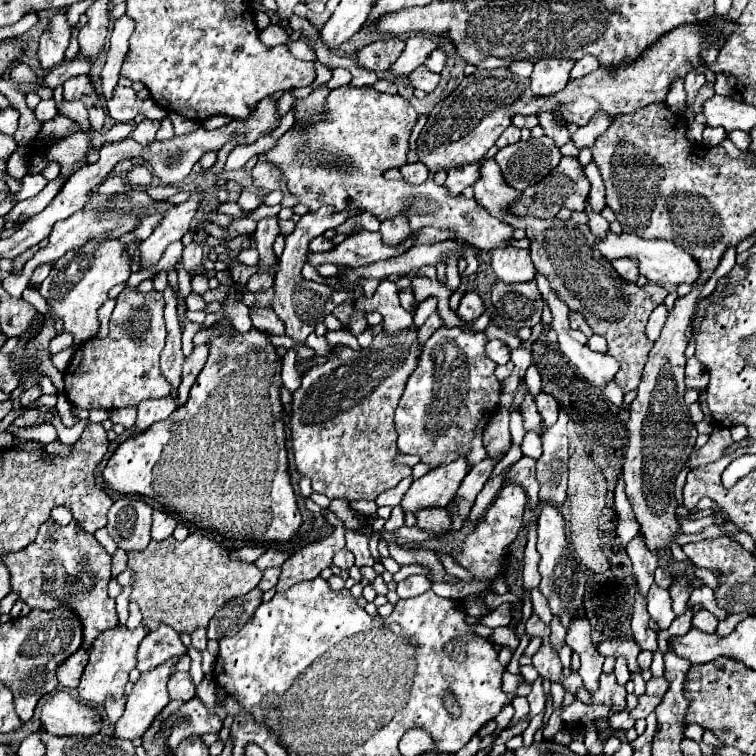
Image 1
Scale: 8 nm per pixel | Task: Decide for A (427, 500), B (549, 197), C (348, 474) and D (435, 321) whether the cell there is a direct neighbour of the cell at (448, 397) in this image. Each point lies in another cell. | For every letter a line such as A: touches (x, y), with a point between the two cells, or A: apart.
A: touches (453, 462)
B: apart
C: touches (399, 400)
D: touches (432, 333)

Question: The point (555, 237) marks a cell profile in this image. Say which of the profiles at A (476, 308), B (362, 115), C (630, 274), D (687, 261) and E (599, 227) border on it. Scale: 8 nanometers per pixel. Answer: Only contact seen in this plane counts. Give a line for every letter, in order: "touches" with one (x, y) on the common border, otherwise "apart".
A: apart
B: touches (492, 215)
C: touches (620, 275)
D: touches (601, 253)
E: touches (591, 231)

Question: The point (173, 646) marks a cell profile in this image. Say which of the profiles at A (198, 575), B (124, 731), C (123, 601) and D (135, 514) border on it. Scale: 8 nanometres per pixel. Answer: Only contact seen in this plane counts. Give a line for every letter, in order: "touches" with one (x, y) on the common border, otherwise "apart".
A: touches (167, 625)
B: touches (160, 663)
C: apart
D: apart

